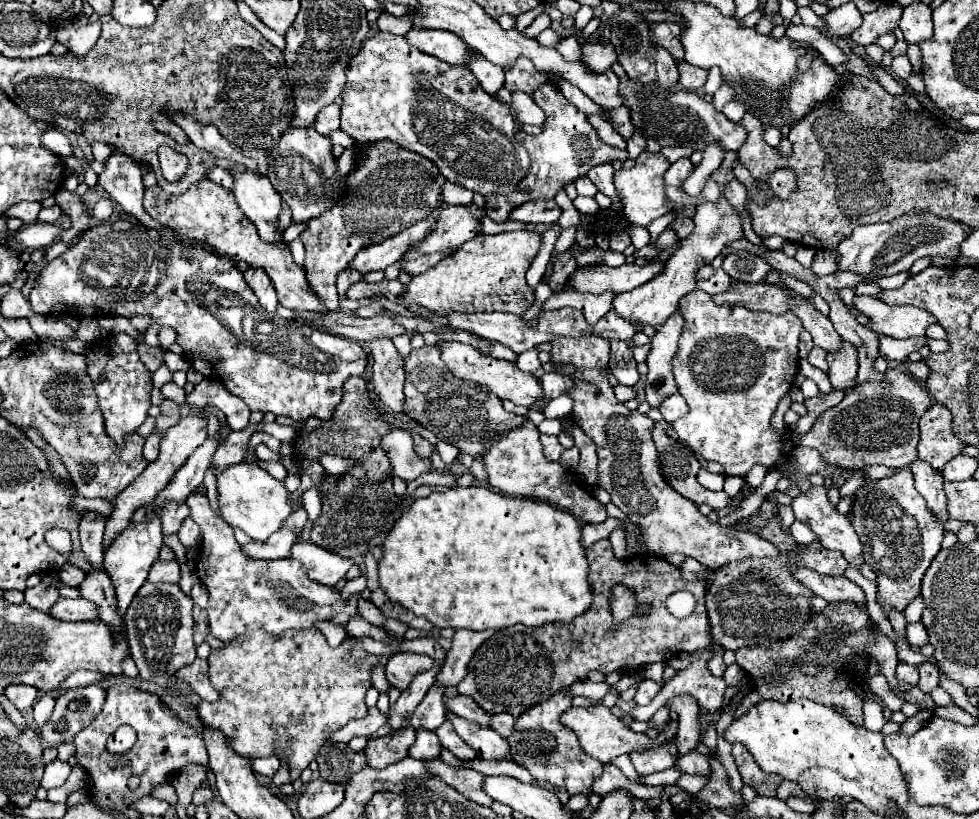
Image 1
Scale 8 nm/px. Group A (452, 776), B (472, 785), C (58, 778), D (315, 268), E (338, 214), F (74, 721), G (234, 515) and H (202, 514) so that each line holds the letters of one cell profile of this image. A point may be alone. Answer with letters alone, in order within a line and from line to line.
A B
C
D E
F
G
H

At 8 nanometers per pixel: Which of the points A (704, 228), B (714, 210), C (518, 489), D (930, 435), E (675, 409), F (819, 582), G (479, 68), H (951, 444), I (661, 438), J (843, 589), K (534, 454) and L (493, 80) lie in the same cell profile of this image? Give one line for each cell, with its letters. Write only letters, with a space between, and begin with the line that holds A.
A B
C K
D H
E
F J
G L
I

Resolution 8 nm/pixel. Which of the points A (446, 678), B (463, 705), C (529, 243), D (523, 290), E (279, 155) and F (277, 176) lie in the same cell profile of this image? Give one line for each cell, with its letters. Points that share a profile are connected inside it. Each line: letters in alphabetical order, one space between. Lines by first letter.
A
B
C D
E F

